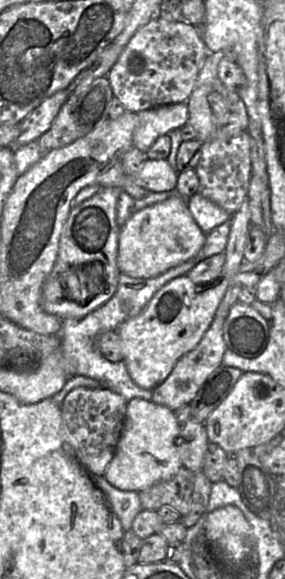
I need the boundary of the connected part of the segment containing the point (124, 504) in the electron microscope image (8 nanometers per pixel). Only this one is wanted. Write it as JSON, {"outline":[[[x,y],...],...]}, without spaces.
{"outline":[[[96,476],[96,482],[119,519],[123,533],[131,530],[134,518],[143,509],[138,492],[119,490],[104,476]]]}

